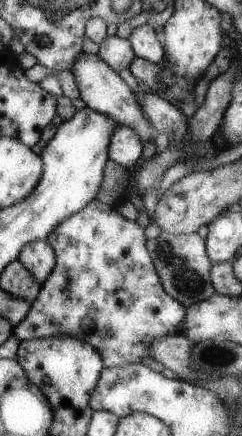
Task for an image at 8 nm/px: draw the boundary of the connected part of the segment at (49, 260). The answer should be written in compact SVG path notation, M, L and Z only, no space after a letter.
M46 239L32 242L24 247L19 254L19 260L40 285L47 281L55 269L55 251Z

